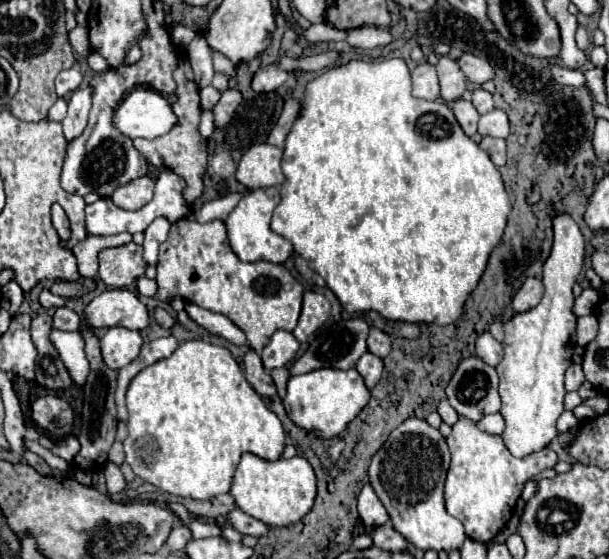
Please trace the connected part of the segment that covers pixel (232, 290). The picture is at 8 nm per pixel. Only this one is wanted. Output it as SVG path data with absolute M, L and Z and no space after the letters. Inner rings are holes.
M181 218L175 224L171 224L167 240L159 248L159 264L157 264L157 292L155 300L159 302L171 302L173 298L181 298L185 302L197 304L205 310L217 312L227 316L233 324L237 324L249 340L249 346L259 354L271 334L275 330L287 330L291 332L297 326L297 318L301 314L301 298L303 298L303 286L281 266L271 262L241 262L235 252L229 246L227 230L223 220L213 220L207 224L199 224L189 218Z

